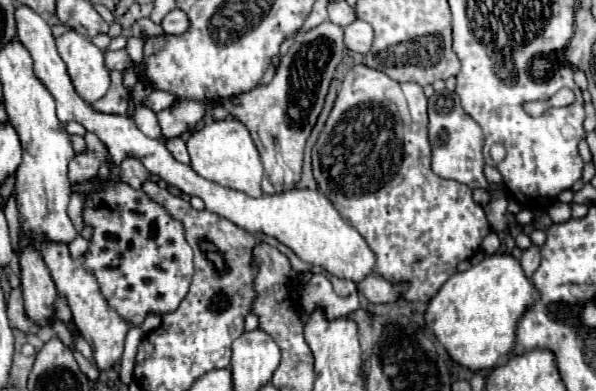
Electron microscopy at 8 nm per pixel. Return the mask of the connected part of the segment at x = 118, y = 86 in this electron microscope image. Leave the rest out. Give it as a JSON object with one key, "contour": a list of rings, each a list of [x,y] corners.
{"contour":[[[111,72],[111,88],[109,92],[93,102],[93,110],[101,110],[103,114],[125,114],[127,110],[127,98],[129,92],[123,88],[123,80],[121,80],[121,72]]]}

